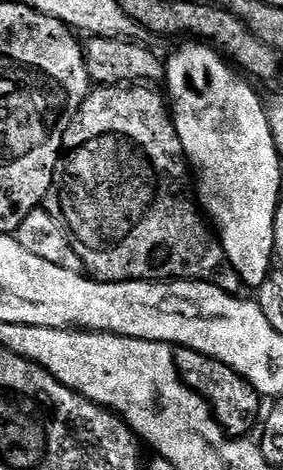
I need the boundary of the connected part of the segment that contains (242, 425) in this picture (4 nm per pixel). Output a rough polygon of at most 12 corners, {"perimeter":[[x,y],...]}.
{"perimeter":[[191,348],[174,361],[228,436],[246,438],[263,397],[236,370]]}

